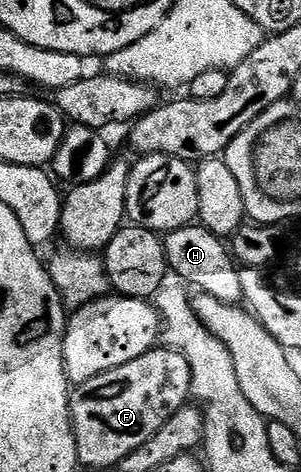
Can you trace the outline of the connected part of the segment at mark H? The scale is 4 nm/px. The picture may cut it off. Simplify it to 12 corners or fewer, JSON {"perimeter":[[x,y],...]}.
{"perimeter":[[198,223],[166,234],[167,268],[230,305],[240,266],[224,238]]}

